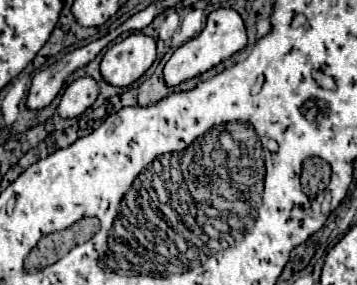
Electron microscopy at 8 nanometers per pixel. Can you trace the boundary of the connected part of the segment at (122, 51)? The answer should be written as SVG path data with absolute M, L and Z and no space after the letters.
M129 35L127 39L123 39L121 43L115 43L111 49L107 49L107 53L103 55L101 61L101 75L109 85L115 87L129 87L133 81L137 81L155 61L155 41L153 37L147 35Z

